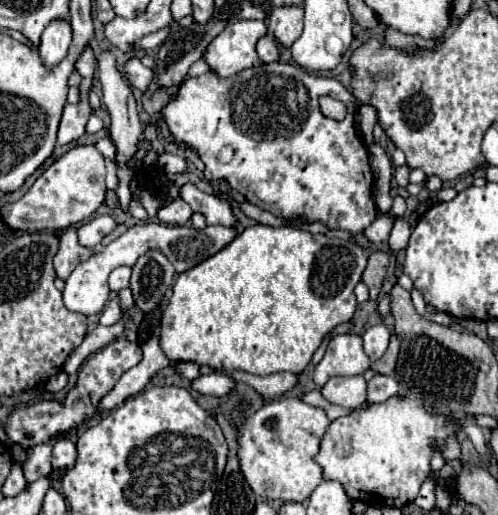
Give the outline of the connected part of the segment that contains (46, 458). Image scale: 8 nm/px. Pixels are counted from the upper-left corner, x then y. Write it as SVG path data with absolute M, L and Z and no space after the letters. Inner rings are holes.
M67 433L65 435L53 435L49 441L39 443L31 449L29 459L23 467L27 481L37 481L39 477L47 477L51 473L51 449L53 449L55 441L61 439L61 437L67 437Z

